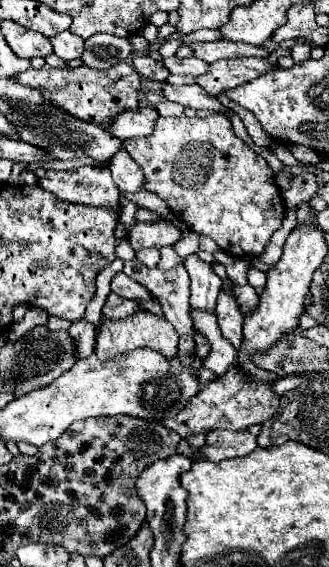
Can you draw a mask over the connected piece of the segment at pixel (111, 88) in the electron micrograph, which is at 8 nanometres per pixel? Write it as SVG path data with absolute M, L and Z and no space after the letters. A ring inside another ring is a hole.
M119 62L109 70L95 70L87 66L51 68L45 64L39 70L31 68L19 74L19 82L43 90L43 96L47 96L47 100L51 100L53 104L63 106L67 112L77 114L81 120L101 124L101 128L103 120L111 120L111 116L117 116L119 112L123 112L123 108L139 108L141 76L127 62Z

